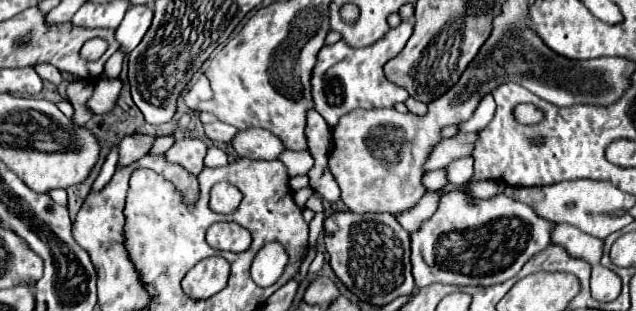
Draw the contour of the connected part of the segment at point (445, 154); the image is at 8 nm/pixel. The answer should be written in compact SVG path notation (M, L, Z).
M467 133L461 137L453 137L453 139L445 139L443 143L439 143L431 155L425 161L425 171L435 171L445 167L445 163L457 159L457 157L465 157L471 155L473 151L473 143L477 141L477 133Z

